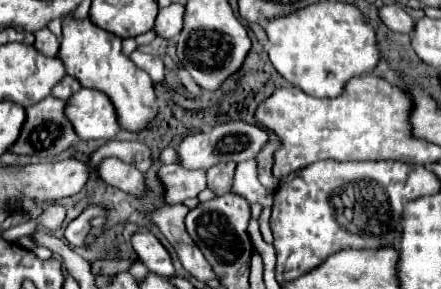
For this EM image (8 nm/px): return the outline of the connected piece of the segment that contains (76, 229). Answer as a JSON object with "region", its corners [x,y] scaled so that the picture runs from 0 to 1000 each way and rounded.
{"region":[[[202,713],[184,747],[175,747],[156,782],[152,782],[152,796],[147,796],[147,824],[166,844],[166,851],[188,851],[188,837],[193,837],[193,817],[197,817],[197,803],[202,803],[202,761],[206,754],[215,754],[215,747],[234,747],[238,734],[229,727],[229,720],[220,720],[220,713]]]}

